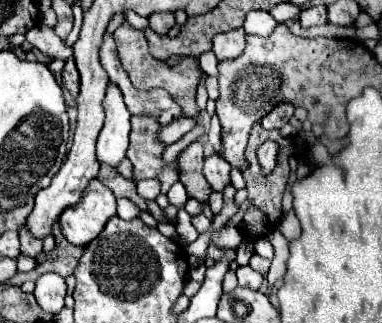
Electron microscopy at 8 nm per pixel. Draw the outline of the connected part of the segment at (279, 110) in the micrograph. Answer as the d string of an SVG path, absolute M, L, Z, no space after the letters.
M281 102L279 106L275 106L271 110L271 114L267 114L263 120L261 120L261 126L267 128L267 130L273 130L273 128L281 128L283 124L289 122L289 118L293 116L293 110L295 106L291 102Z

